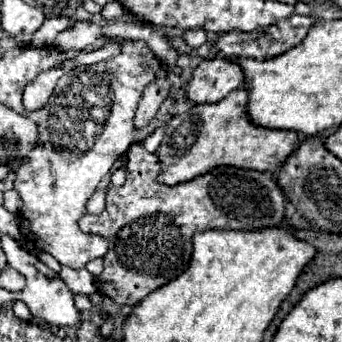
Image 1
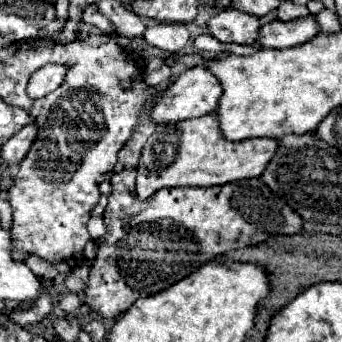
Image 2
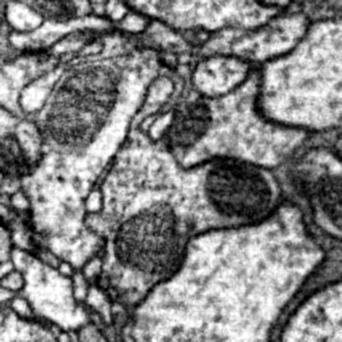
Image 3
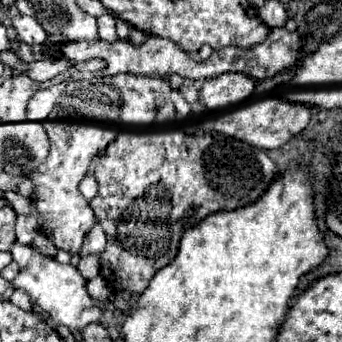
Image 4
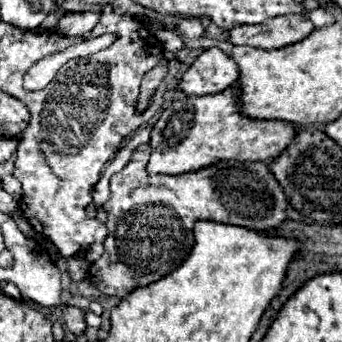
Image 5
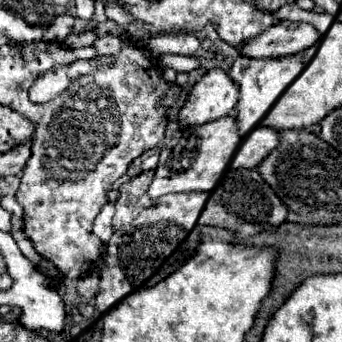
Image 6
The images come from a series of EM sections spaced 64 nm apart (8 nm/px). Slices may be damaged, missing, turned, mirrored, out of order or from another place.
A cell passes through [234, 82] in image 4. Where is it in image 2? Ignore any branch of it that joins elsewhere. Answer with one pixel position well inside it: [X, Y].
[196, 94]

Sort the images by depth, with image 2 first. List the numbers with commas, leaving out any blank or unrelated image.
2, 6, 5, 1, 3, 4

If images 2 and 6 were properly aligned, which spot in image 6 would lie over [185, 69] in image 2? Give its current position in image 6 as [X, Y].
[195, 77]

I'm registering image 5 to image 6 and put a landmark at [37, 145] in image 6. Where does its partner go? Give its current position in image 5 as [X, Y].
[30, 127]

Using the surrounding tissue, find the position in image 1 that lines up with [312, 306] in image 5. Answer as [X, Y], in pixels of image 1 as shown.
[314, 311]

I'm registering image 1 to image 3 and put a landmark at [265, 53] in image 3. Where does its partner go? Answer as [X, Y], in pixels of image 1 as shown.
[266, 54]

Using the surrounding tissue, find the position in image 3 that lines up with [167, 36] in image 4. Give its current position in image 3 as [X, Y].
[165, 18]

